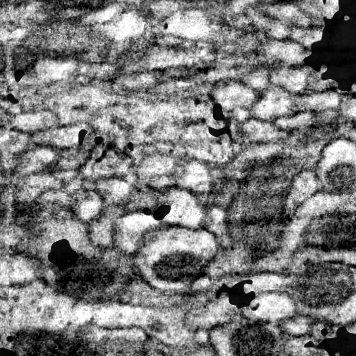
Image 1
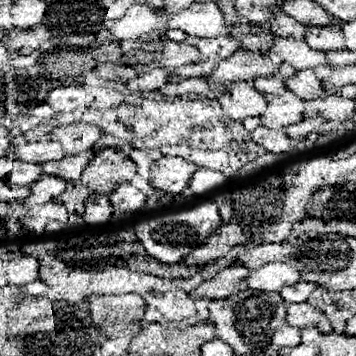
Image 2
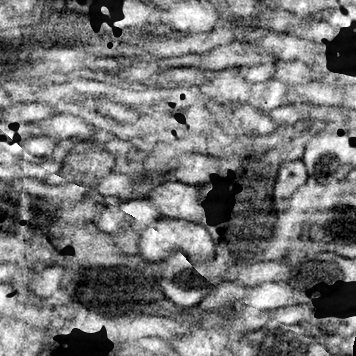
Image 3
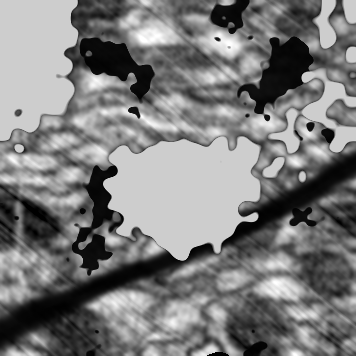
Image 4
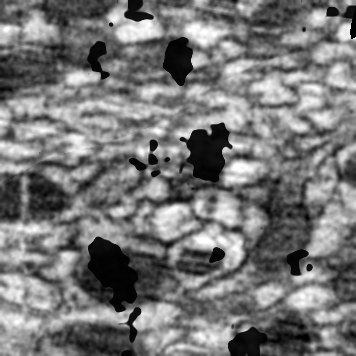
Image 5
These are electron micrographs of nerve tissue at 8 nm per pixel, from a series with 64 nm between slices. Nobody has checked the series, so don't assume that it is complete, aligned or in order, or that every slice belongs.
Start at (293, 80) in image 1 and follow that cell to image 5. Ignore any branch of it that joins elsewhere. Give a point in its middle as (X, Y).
(341, 75)

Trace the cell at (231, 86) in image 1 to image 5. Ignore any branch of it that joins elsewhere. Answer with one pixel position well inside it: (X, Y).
(271, 91)

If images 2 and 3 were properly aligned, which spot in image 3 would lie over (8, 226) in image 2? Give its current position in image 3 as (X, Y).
(20, 205)

